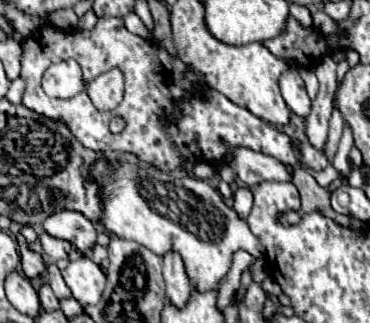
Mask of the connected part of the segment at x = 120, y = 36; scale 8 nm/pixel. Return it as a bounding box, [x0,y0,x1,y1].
[22,18,300,172]

